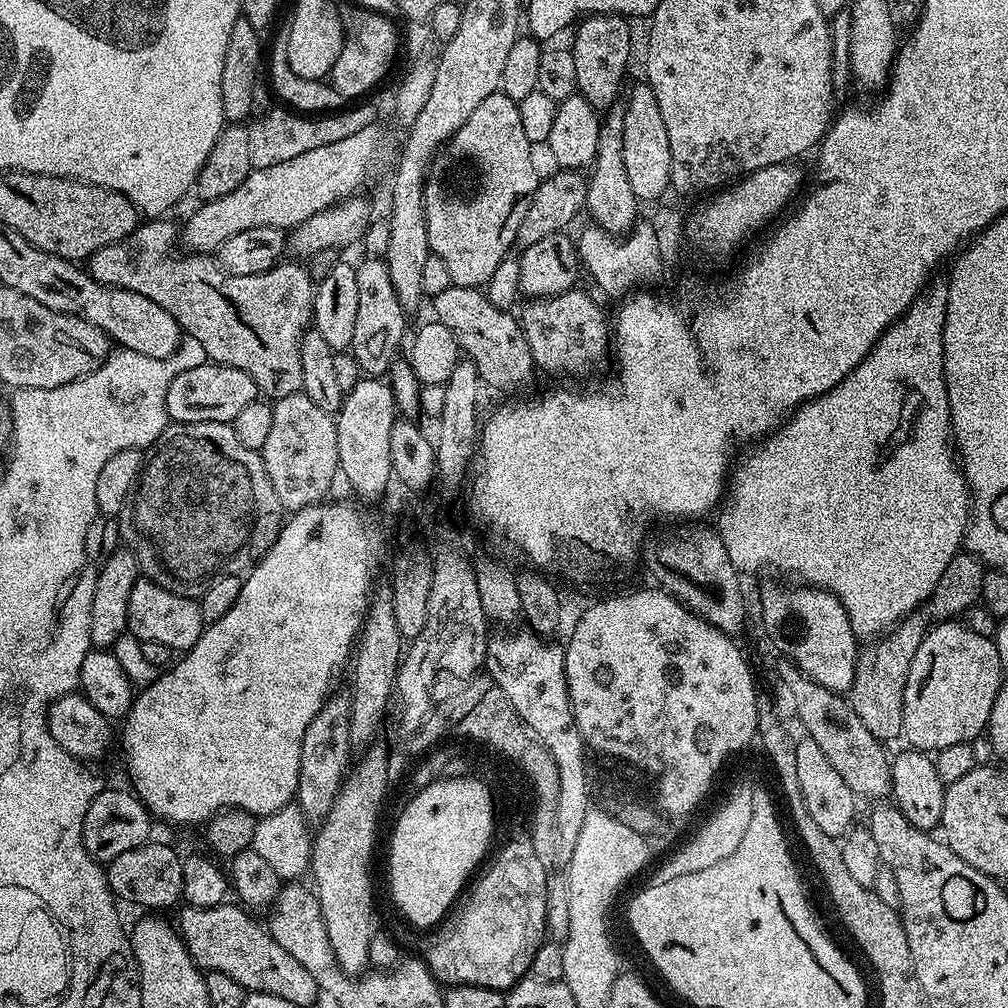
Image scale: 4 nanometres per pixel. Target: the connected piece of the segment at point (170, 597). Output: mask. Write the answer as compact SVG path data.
M147 578L137 580L134 590L130 590L128 632L141 642L162 642L162 646L172 649L173 653L183 654L198 642L205 627L200 605L191 596L174 594Z

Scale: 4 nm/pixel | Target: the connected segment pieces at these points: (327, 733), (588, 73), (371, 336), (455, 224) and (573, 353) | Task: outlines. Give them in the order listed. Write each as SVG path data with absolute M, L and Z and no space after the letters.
M329 695L327 702L314 714L314 722L306 726L306 734L302 738L300 751L300 773L296 787L295 801L298 803L300 813L309 822L323 821L328 815L334 798L340 792L341 785L350 768L348 755L354 752L348 740L348 725L351 722L351 699L347 695Z
M589 14L575 25L576 37L570 41L570 47L578 73L576 91L598 110L607 110L621 99L620 87L632 56L632 32L628 24L625 17L615 14Z
M361 259L355 265L355 270L358 278L358 314L354 321L354 338L350 351L365 377L380 378L397 359L396 351L399 350L400 343L401 348L405 343L404 327L407 326L409 317L399 304L398 295L391 284L390 270L383 259Z
M498 90L486 98L486 102L482 102L482 106L470 114L470 118L466 118L464 125L433 159L424 182L426 230L429 232L431 255L446 262L446 270L450 270L453 284L463 288L487 285L498 270L499 263L510 252L515 232L542 179L541 173L536 173L532 152L534 146L522 130L517 101Z
M573 290L557 296L541 296L527 301L521 312L518 312L520 329L524 331L526 342L530 346L532 363L544 372L553 372L556 376L584 376L592 372L610 352L610 324L604 321L604 312L599 303L591 299L587 291Z

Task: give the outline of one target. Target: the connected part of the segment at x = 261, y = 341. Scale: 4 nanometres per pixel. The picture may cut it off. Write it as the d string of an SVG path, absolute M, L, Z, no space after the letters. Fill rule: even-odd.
M148 218L136 225L134 231L129 236L122 238L118 242L114 242L110 246L102 246L102 250L98 250L93 256L88 257L86 261L86 270L98 282L102 282L108 286L121 288L122 290L134 290L134 294L143 294L145 298L150 298L150 302L158 302L158 306L162 306L162 310L166 310L178 322L181 333L184 336L193 336L198 338L198 342L202 342L202 350L206 350L208 360L213 364L225 364L234 370L242 370L246 374L250 374L250 378L254 378L257 389L265 397L271 398L273 401L286 398L290 394L301 391L304 383L302 382L302 354L300 346L304 343L304 334L309 331L310 325L313 323L312 318L312 297L314 295L314 281L311 272L303 263L287 264L281 262L272 269L271 272L263 272L257 276L235 276L230 274L211 255L208 254L183 254L172 252L172 247L178 244L178 228L171 224L168 218Z

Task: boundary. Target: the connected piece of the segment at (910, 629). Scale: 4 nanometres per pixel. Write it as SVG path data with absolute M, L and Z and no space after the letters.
M967 550L961 551L950 562L950 566L946 566L938 586L932 592L932 597L926 602L929 620L923 616L923 611L917 610L911 616L905 616L887 634L881 635L875 642L869 643L872 644L869 648L861 647L859 649L856 657L856 681L853 682L850 689L850 703L852 709L858 714L858 718L862 718L866 730L870 730L870 734L874 734L874 738L878 738L882 742L889 742L888 740L894 739L895 736L899 737L903 733L902 702L906 690L906 674L910 674L910 662L914 662L914 653L918 650L918 646L922 646L922 638L930 627L930 621L943 622L951 620L959 617L967 608L977 607L982 594L982 578L985 571L985 565L981 564L976 556Z

